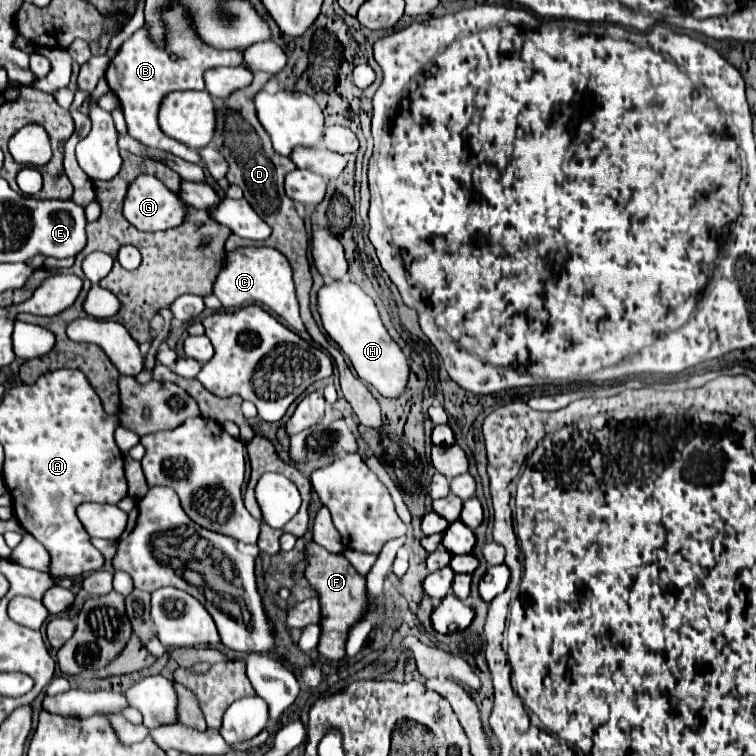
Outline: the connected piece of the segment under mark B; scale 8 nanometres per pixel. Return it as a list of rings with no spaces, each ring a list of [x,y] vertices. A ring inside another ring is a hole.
[[[182,6],[166,10],[164,20],[168,22],[168,28],[170,28],[164,50],[160,50],[158,46],[152,46],[152,40],[148,38],[148,32],[144,32],[144,28],[138,30],[130,40],[124,42],[124,46],[118,50],[118,54],[108,64],[106,80],[108,80],[110,90],[120,100],[120,106],[126,118],[126,128],[132,138],[140,140],[148,148],[170,152],[188,162],[200,162],[200,156],[196,154],[196,150],[162,134],[156,122],[160,102],[164,94],[174,92],[174,90],[204,90],[204,78],[202,78],[204,70],[218,68],[218,66],[240,66],[242,50],[216,50],[200,42],[200,38],[192,34],[192,26],[188,26],[188,14]],[[170,52],[176,52],[178,56],[174,62],[168,62]]]

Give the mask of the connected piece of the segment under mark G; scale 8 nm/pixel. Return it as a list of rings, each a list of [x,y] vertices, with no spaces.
[[[150,174],[136,176],[128,186],[128,192],[124,198],[124,218],[142,232],[160,232],[160,230],[180,226],[188,216],[188,208],[190,204],[180,200],[170,188],[166,188],[156,176],[150,176]]]

